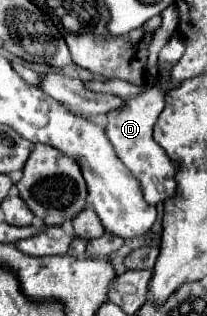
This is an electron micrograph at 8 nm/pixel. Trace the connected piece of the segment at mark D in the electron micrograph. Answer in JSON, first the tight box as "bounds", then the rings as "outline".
{"bounds":[107,87,175,205],"outline":[[[149,87],[145,93],[133,95],[125,99],[125,109],[107,113],[107,137],[111,145],[115,147],[117,157],[123,161],[123,165],[133,173],[133,177],[141,183],[143,195],[149,203],[157,205],[163,203],[165,199],[173,197],[175,193],[175,165],[169,161],[165,151],[153,141],[153,125],[163,111],[163,99],[165,95],[157,87]]]}

